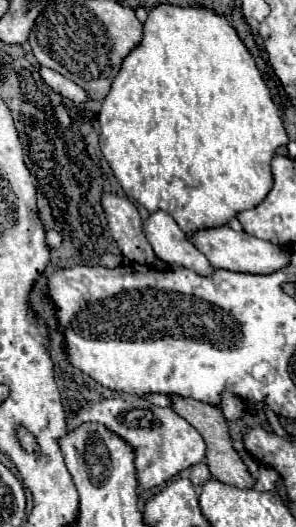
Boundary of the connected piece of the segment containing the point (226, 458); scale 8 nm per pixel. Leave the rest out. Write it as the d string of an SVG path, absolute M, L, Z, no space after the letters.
M173 394L169 398L171 398L173 410L179 416L183 416L203 436L203 440L207 444L207 456L205 458L207 458L207 466L209 466L211 476L217 478L223 484L233 484L237 488L251 488L253 486L253 478L251 478L251 474L247 472L245 464L239 460L237 452L231 446L231 438L229 438L229 432L227 432L227 420L223 418L221 410L217 410L211 404L195 402L193 398L179 398L179 396L173 396Z

